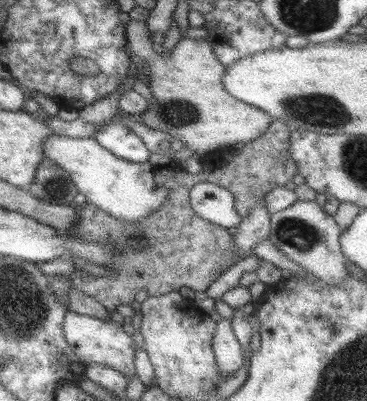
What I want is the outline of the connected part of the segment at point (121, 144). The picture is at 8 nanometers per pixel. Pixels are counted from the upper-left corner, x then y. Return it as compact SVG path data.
M109 123L97 135L96 140L115 155L137 163L151 161L151 151L142 137L139 137L124 123Z

